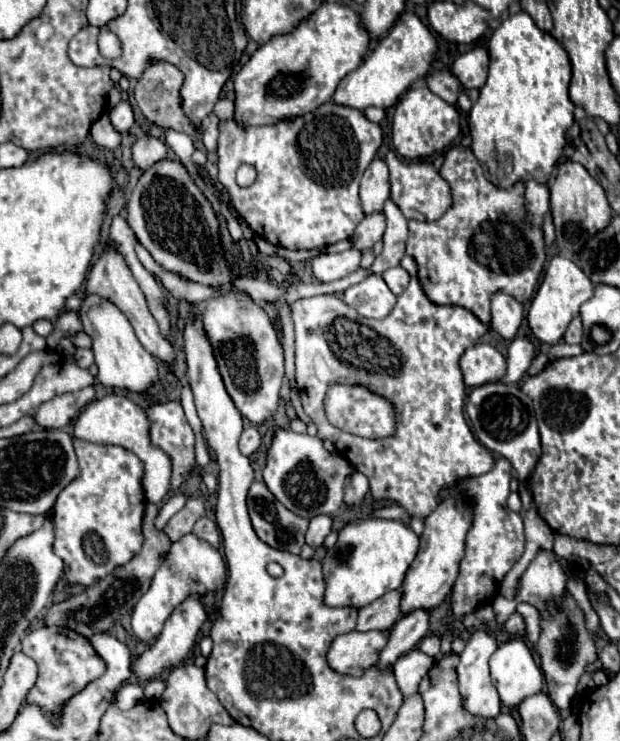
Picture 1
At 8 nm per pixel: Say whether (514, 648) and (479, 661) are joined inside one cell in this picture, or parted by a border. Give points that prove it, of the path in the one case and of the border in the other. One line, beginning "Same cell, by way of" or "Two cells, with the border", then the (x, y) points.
Two cells, with the border (498, 646), (489, 659), (489, 665), (490, 676), (497, 688), (503, 709)

